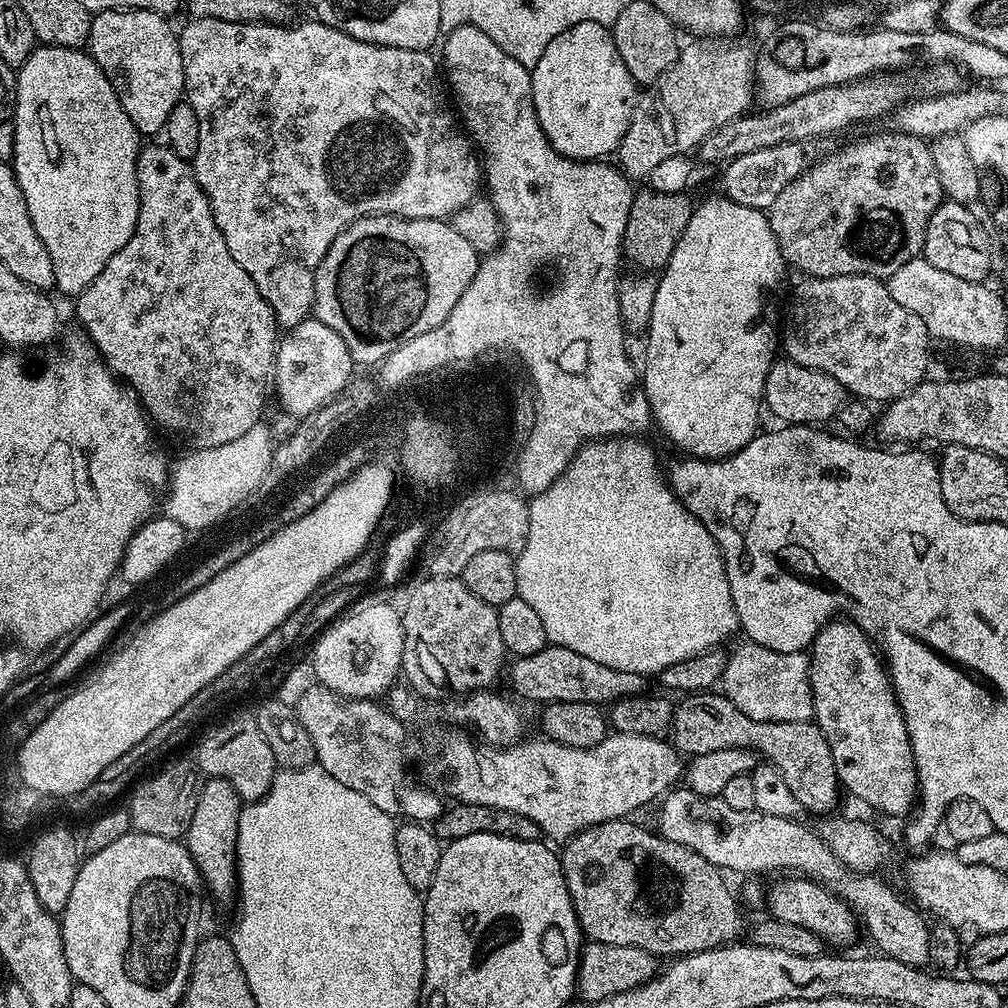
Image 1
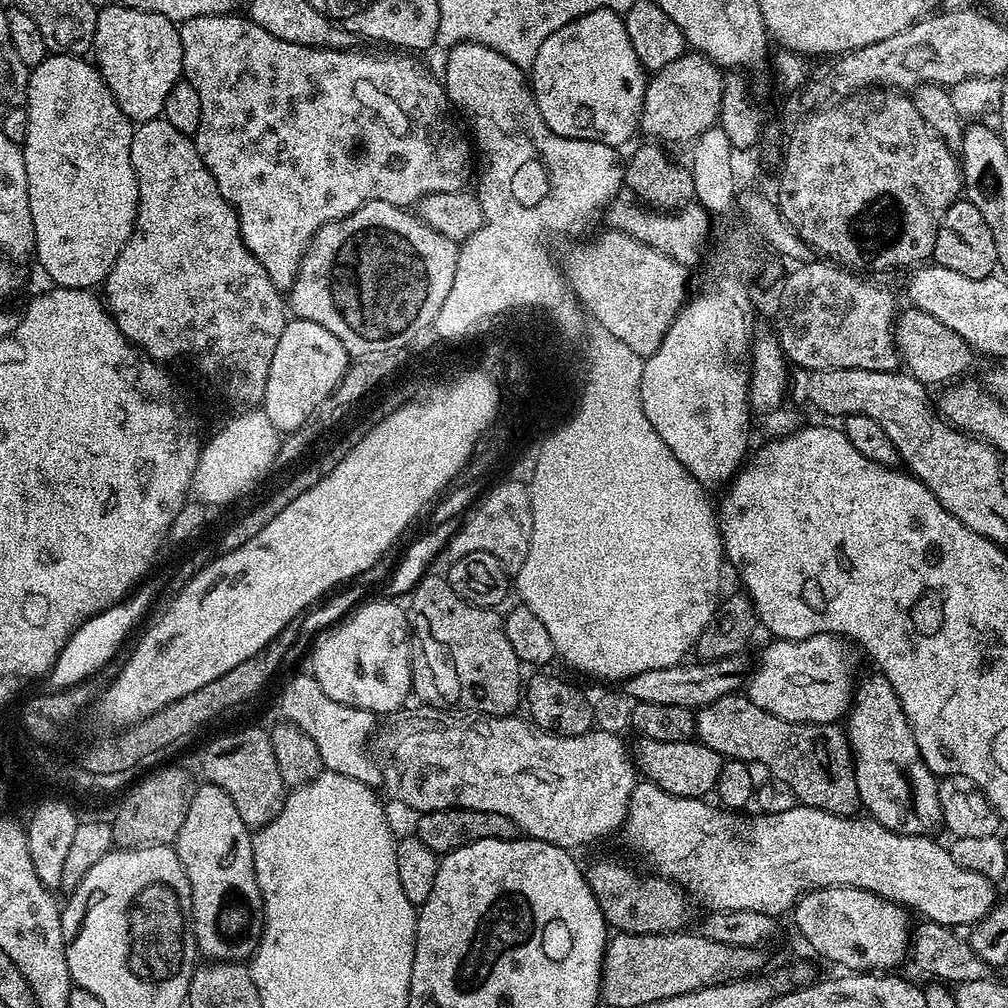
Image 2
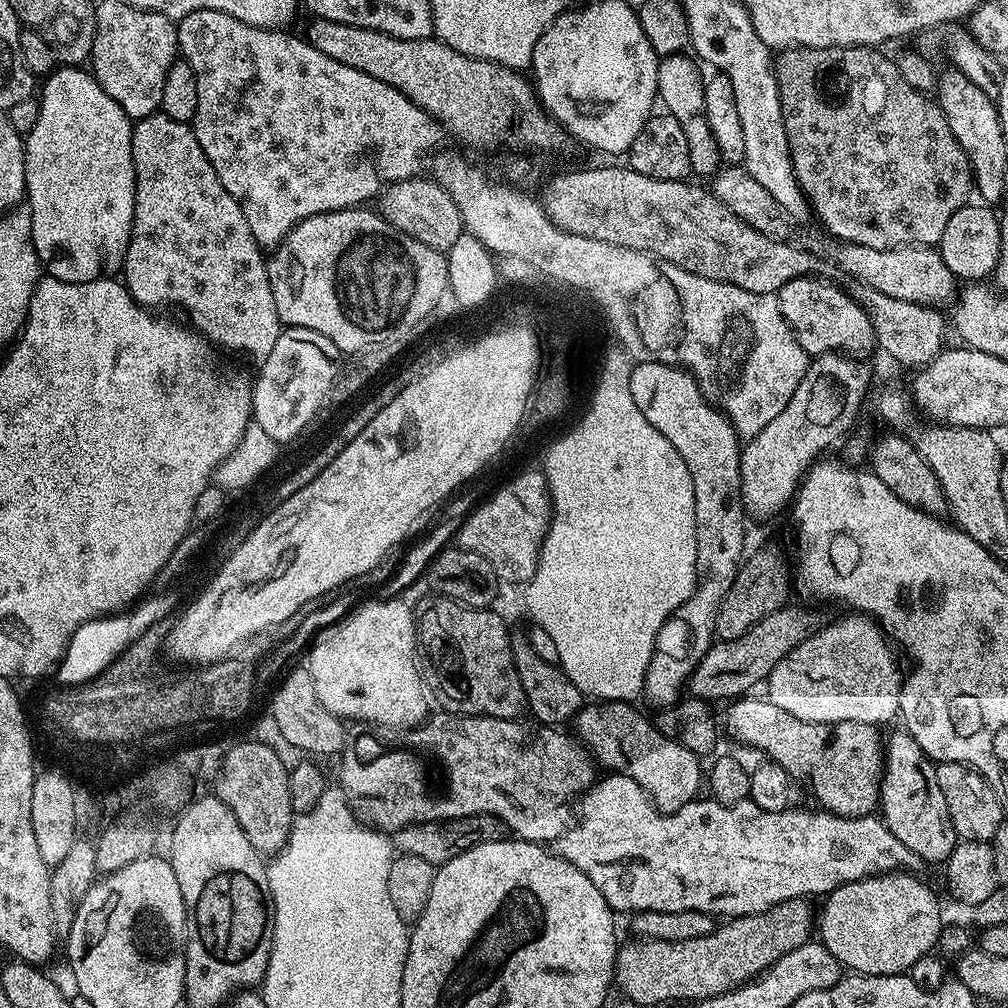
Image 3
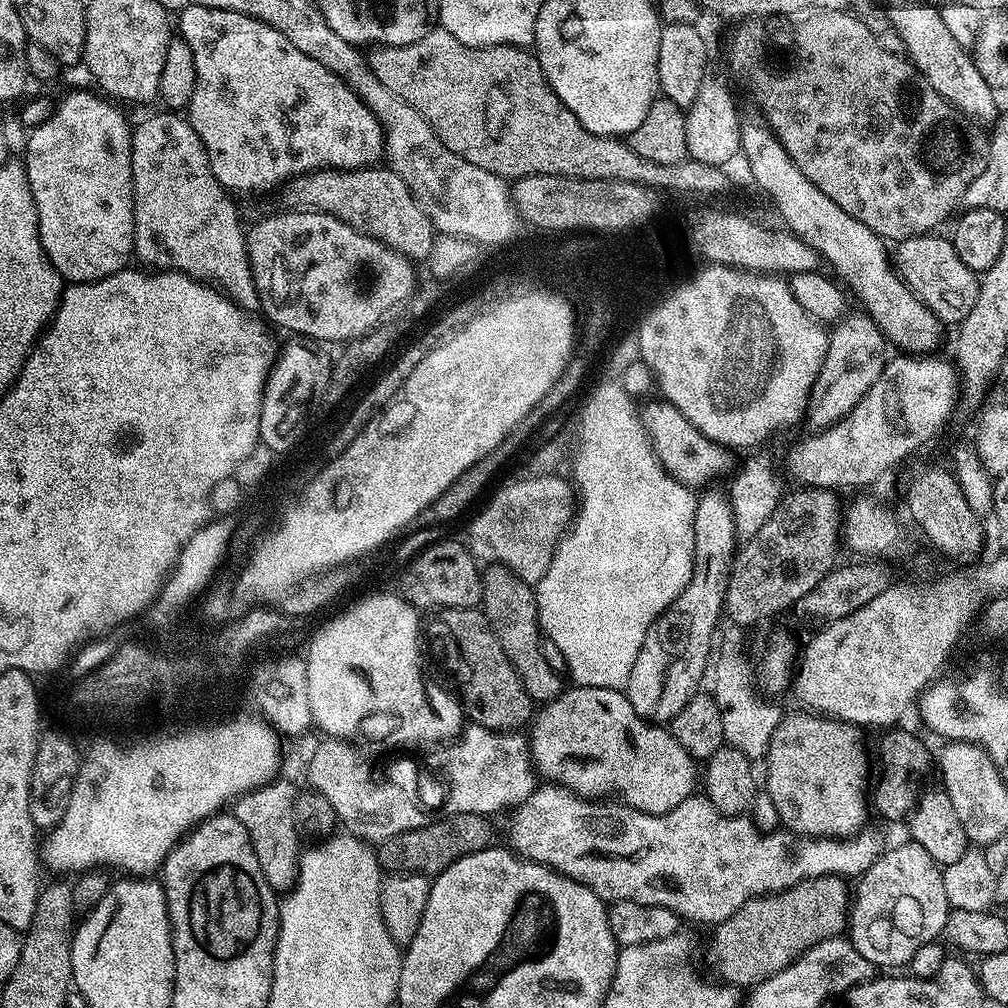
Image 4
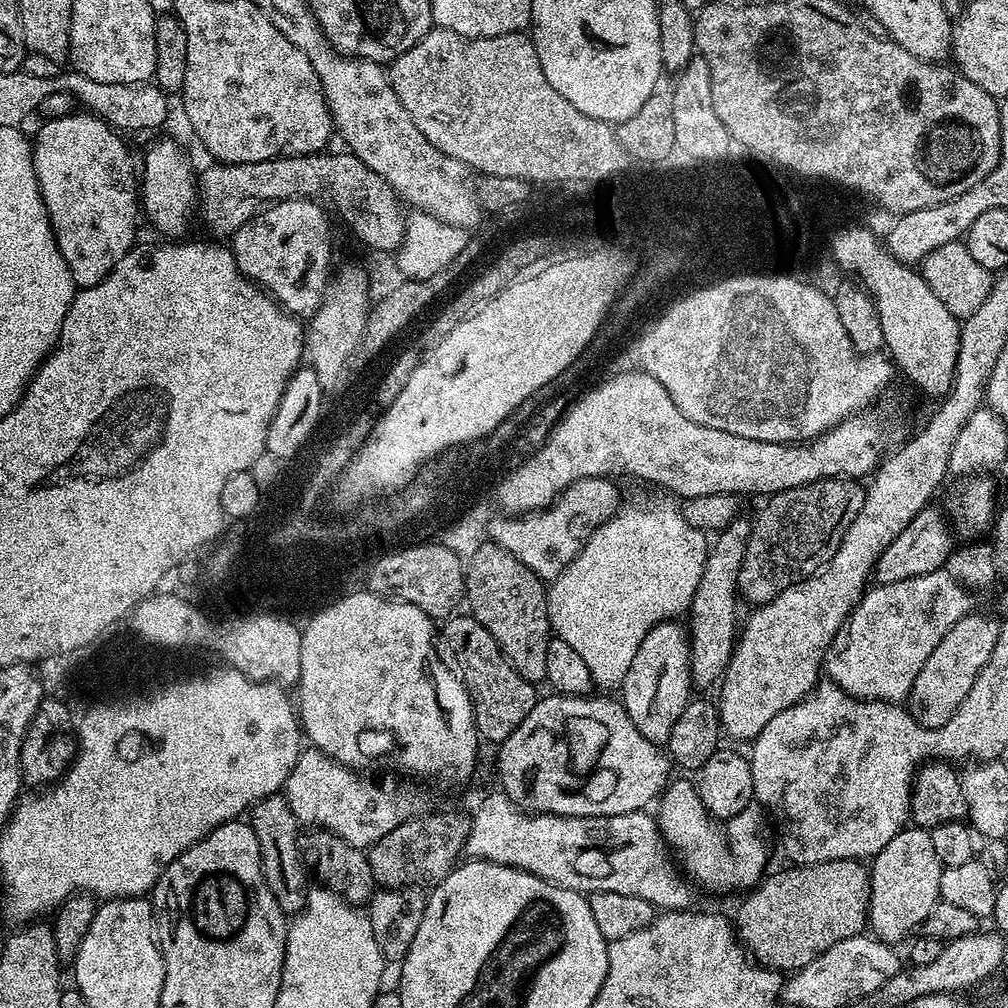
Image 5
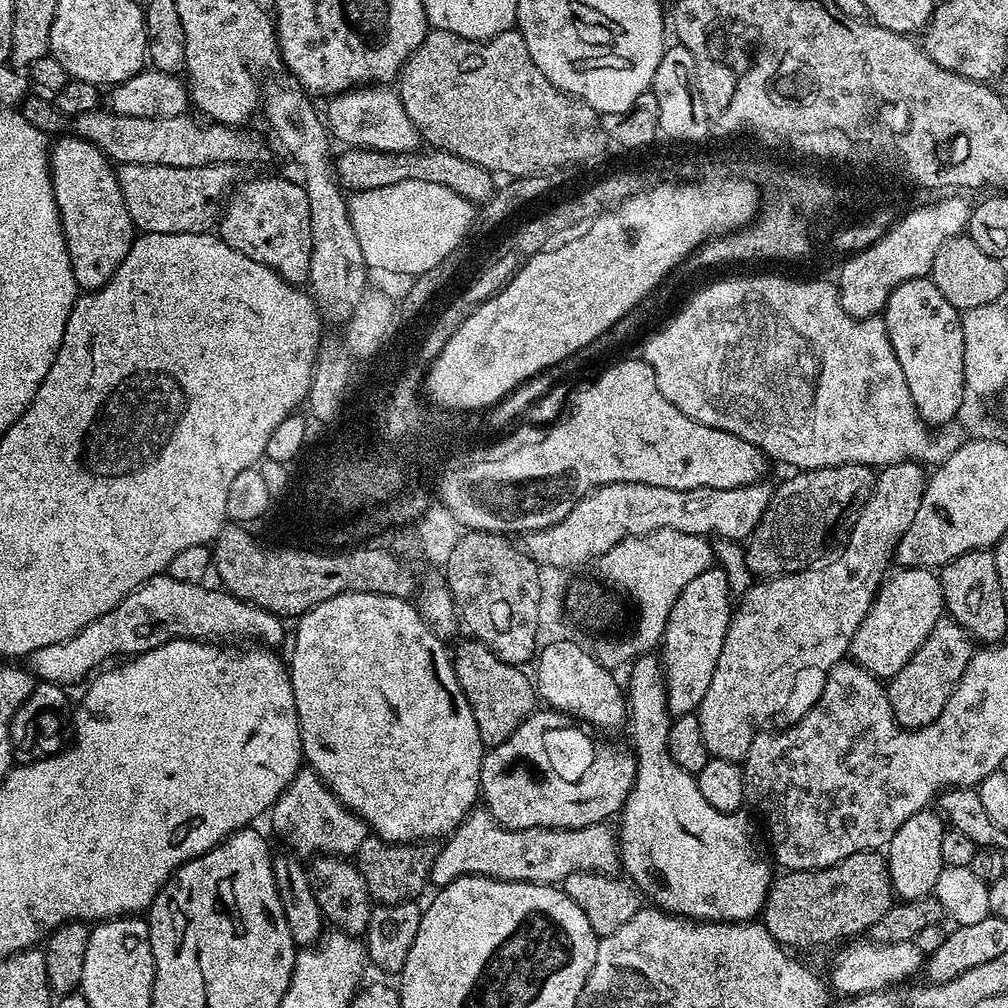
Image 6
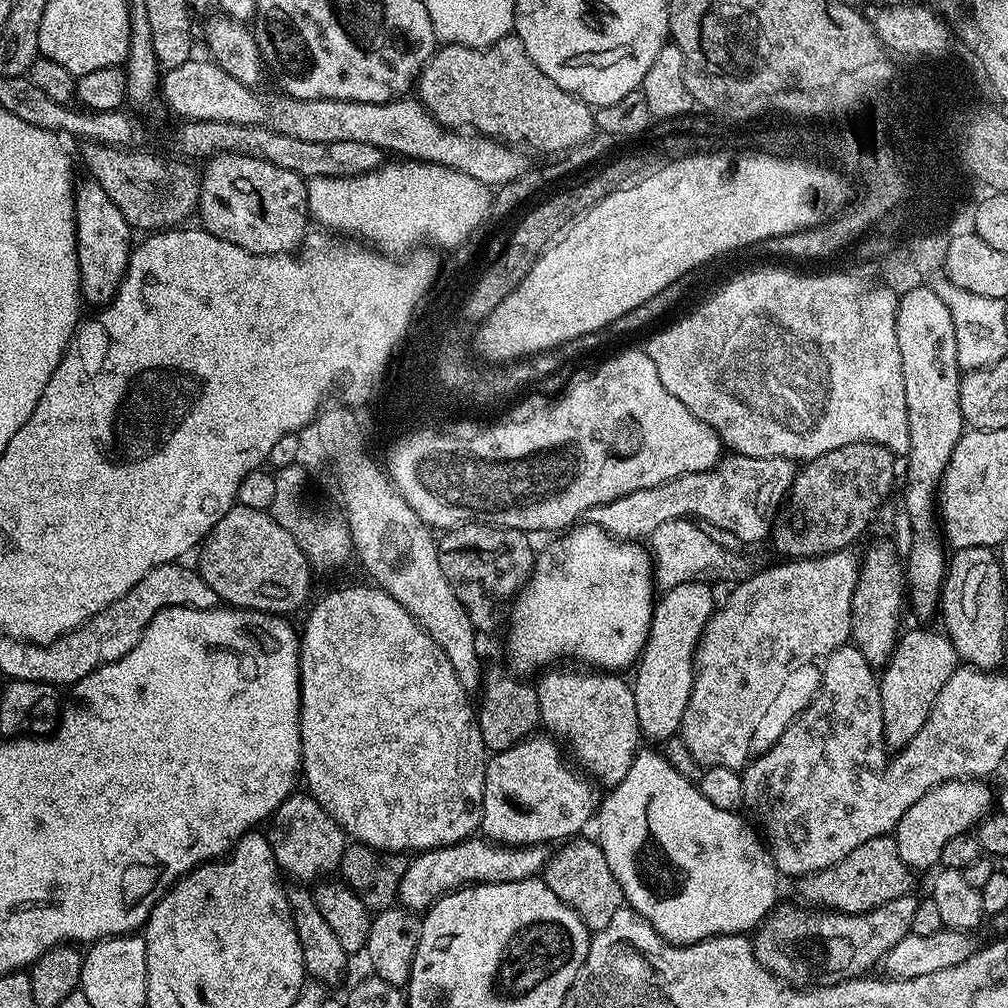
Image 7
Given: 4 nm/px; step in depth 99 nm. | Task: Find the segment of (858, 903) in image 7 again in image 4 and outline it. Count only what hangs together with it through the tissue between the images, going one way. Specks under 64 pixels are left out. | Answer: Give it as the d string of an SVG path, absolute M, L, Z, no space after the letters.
M819 876L798 882L781 892L770 892L767 896L756 896L746 902L730 918L715 925L712 945L708 948L708 956L712 959L712 968L725 985L735 986L740 990L748 990L760 984L766 978L778 974L786 966L790 966L802 953L810 950L831 936L839 936L845 931L848 923L850 907L850 888L839 876Z

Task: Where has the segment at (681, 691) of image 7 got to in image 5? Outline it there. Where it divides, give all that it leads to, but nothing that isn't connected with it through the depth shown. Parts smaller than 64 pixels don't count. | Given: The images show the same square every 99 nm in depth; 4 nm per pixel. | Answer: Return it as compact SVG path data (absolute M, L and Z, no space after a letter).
M738 518L715 537L716 542L713 541L707 562L704 563L699 587L689 603L689 660L695 685L717 683L728 666L729 658L732 657L735 639L738 635L738 620L736 624L737 575L744 561L745 546L748 544L750 532L751 521Z

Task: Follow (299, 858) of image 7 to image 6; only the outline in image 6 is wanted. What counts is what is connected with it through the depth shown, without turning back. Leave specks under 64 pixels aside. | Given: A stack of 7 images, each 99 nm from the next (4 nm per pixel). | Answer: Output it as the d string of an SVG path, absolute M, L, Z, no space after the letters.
M307 766L301 767L292 784L277 798L270 809L271 816L273 830L301 858L343 853L344 844L361 844L370 834L368 825L356 813L348 811L343 802L326 787L317 772Z

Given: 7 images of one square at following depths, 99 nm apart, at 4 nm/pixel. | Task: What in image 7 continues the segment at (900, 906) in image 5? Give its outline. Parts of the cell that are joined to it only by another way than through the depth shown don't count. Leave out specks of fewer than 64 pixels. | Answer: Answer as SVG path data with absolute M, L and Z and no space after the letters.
M980 778L966 780L951 780L931 788L914 806L904 808L899 813L900 821L894 824L894 839L898 846L898 852L902 854L902 862L913 870L919 868L935 869L940 864L942 846L954 838L954 834L972 832L976 825L989 815L994 804L994 792L987 788L985 781Z

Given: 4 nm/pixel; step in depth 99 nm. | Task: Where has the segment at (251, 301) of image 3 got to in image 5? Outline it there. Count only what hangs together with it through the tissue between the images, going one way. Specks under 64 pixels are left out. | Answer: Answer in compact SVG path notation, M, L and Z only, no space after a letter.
M164 140L161 142L161 144L152 144L149 146L148 153L146 153L144 156L144 180L143 180L143 176L142 176L142 183L139 185L138 192L139 192L139 195L142 197L143 215L144 215L144 212L146 215L148 215L149 222L152 223L153 226L156 227L157 230L160 231L162 235L164 235L161 237L180 238L185 235L185 233L183 234L183 232L186 231L188 228L188 219L190 219L191 216L194 216L194 199L196 196L197 188L198 188L198 184L197 184L197 181L194 179L194 172L193 172L193 176L192 176L192 168L190 165L188 165L187 158L184 157L182 153L180 153L180 148L178 145L174 144L170 148L169 142Z

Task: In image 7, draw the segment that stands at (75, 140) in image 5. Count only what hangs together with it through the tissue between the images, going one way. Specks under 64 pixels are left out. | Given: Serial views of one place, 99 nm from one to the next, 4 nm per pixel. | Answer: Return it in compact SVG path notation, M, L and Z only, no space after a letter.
M85 178L74 188L74 215L76 218L76 253L80 271L80 294L85 305L110 304L128 269L128 260L134 247L134 229L122 218L122 210L110 202L106 190L96 180Z

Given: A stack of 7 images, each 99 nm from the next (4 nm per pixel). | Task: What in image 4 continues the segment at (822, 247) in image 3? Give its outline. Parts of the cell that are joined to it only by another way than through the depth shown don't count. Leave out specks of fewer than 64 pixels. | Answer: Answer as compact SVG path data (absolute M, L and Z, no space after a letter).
M940 234L908 236L899 241L896 252L894 248L894 267L907 288L940 319L941 325L959 326L974 310L974 302L978 302L980 276L958 258L958 250L954 250L947 235L936 235Z

